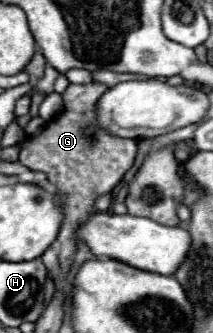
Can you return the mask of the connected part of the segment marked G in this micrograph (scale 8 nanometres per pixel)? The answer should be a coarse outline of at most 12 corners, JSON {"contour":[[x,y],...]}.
{"contour":[[70,84],[64,114],[24,140],[18,162],[58,188],[66,276],[78,228],[136,158],[96,122],[106,84]]}

